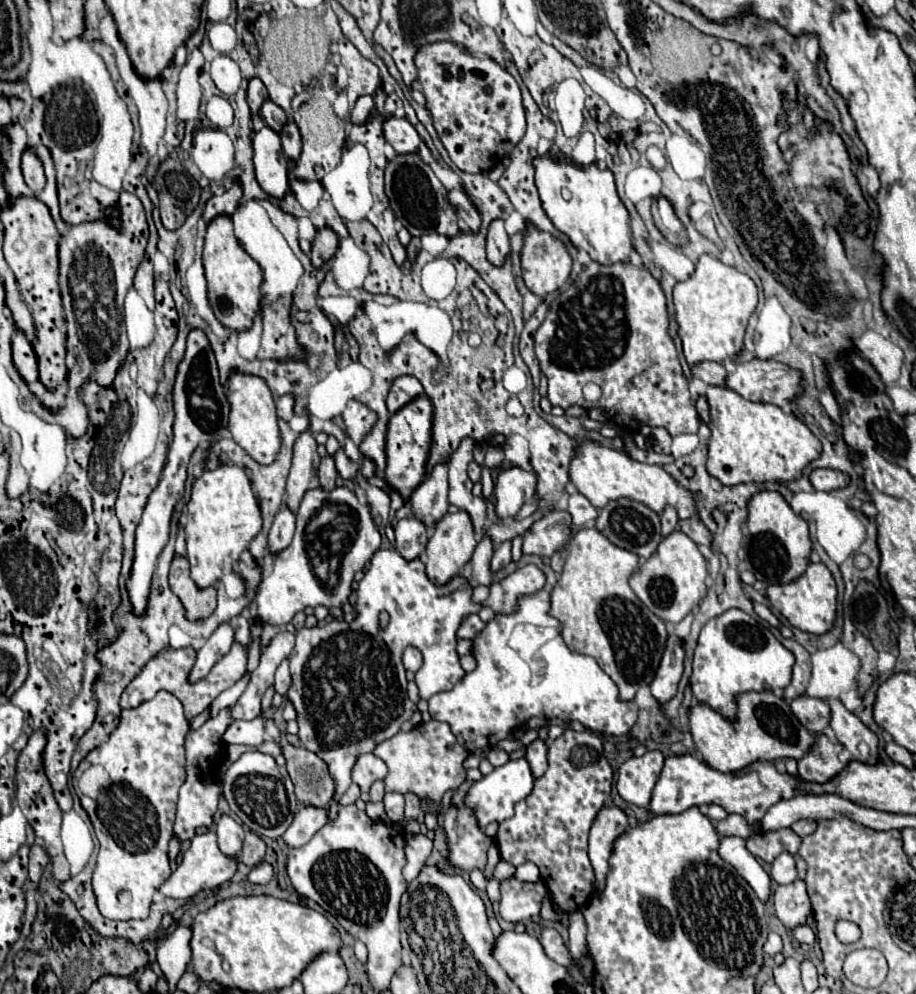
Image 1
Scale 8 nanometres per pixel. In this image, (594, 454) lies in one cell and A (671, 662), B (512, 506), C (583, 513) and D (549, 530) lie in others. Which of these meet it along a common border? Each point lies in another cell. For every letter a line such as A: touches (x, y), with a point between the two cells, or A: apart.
A: apart
B: apart
C: touches (588, 500)
D: apart

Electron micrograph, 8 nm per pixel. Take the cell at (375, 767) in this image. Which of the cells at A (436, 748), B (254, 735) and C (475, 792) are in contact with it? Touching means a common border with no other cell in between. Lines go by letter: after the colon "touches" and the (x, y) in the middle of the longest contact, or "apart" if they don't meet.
A: touches (383, 761)
B: apart
C: apart

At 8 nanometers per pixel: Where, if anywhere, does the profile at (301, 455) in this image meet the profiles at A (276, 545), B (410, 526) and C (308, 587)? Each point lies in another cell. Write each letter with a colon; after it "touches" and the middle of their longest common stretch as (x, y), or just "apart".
A: touches (290, 507)
B: apart
C: touches (303, 496)

